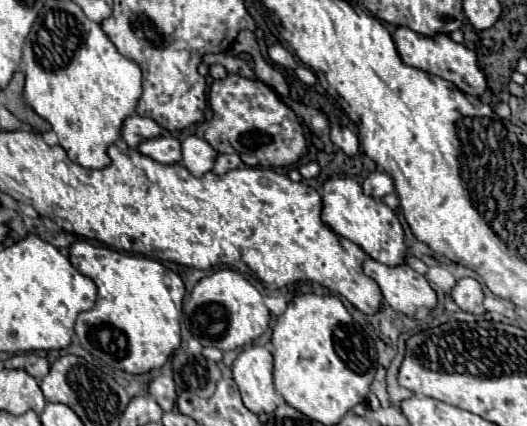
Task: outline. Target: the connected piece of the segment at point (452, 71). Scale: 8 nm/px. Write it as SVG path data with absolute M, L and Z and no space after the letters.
M397 28L393 40L395 40L397 50L401 54L401 60L405 64L415 66L419 70L425 70L429 74L441 76L441 78L453 82L461 92L475 96L475 98L483 96L483 92L487 90L487 78L477 64L477 54L473 50L465 48L463 44L453 42L449 36L439 34L437 38L425 38L425 36L419 36L417 32L413 32L409 28Z

